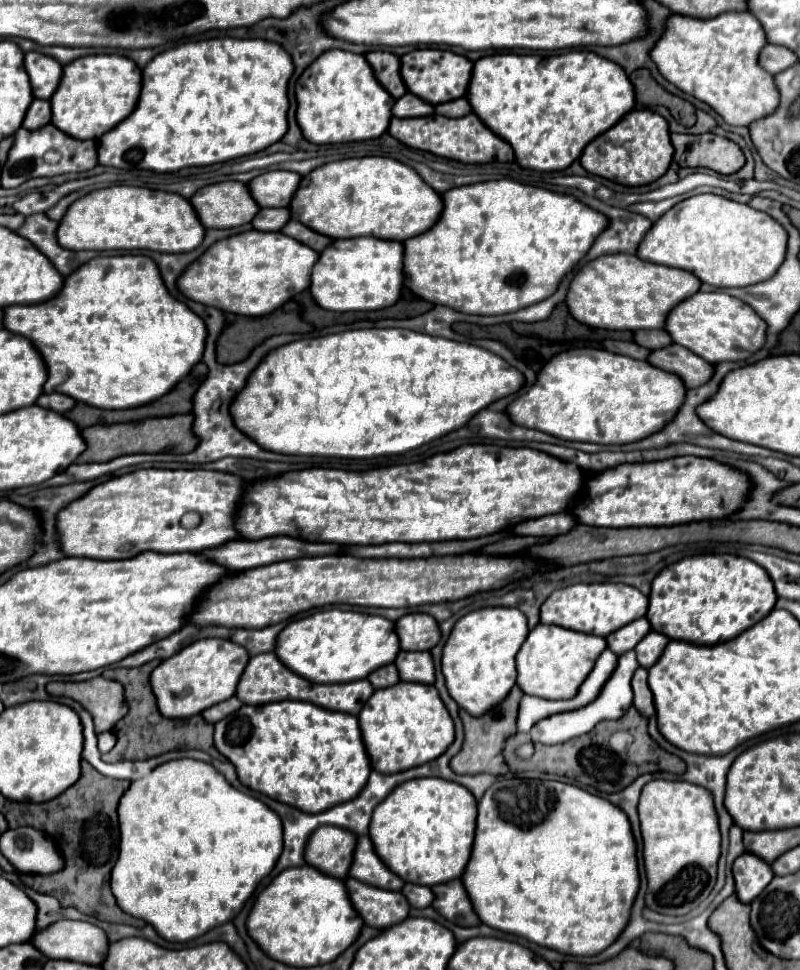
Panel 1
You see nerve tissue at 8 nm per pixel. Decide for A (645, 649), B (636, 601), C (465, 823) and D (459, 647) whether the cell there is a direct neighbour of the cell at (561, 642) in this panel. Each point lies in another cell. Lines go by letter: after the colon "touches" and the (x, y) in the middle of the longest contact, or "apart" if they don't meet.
A: apart
B: touches (572, 630)
C: apart
D: touches (516, 655)

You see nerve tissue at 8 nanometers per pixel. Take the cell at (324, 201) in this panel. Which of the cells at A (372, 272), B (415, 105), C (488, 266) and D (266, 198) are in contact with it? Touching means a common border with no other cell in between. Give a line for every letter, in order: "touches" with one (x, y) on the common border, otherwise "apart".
A: touches (370, 236)
B: apart
C: touches (432, 225)
D: touches (295, 192)

